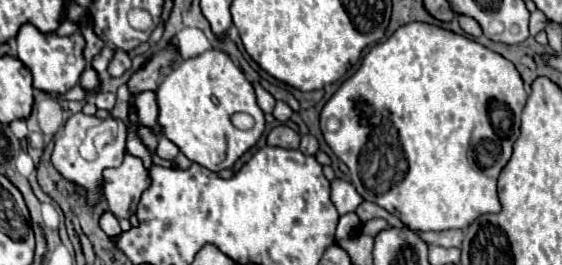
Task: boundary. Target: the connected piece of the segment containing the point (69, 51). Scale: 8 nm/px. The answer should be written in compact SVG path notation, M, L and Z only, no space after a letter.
M23 24L17 34L17 58L31 70L33 74L33 88L49 92L49 94L65 94L75 84L87 66L83 58L85 40L81 34L71 36L57 36L57 34L43 34L31 24Z

